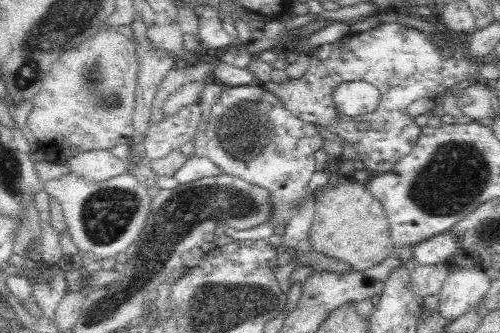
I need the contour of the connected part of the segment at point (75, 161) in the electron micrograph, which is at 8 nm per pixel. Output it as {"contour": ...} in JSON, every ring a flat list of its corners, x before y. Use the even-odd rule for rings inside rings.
{"contour":[[109,150,79,152,67,160,67,166,70,172,87,182,103,182,128,170,125,161,115,157]]}

